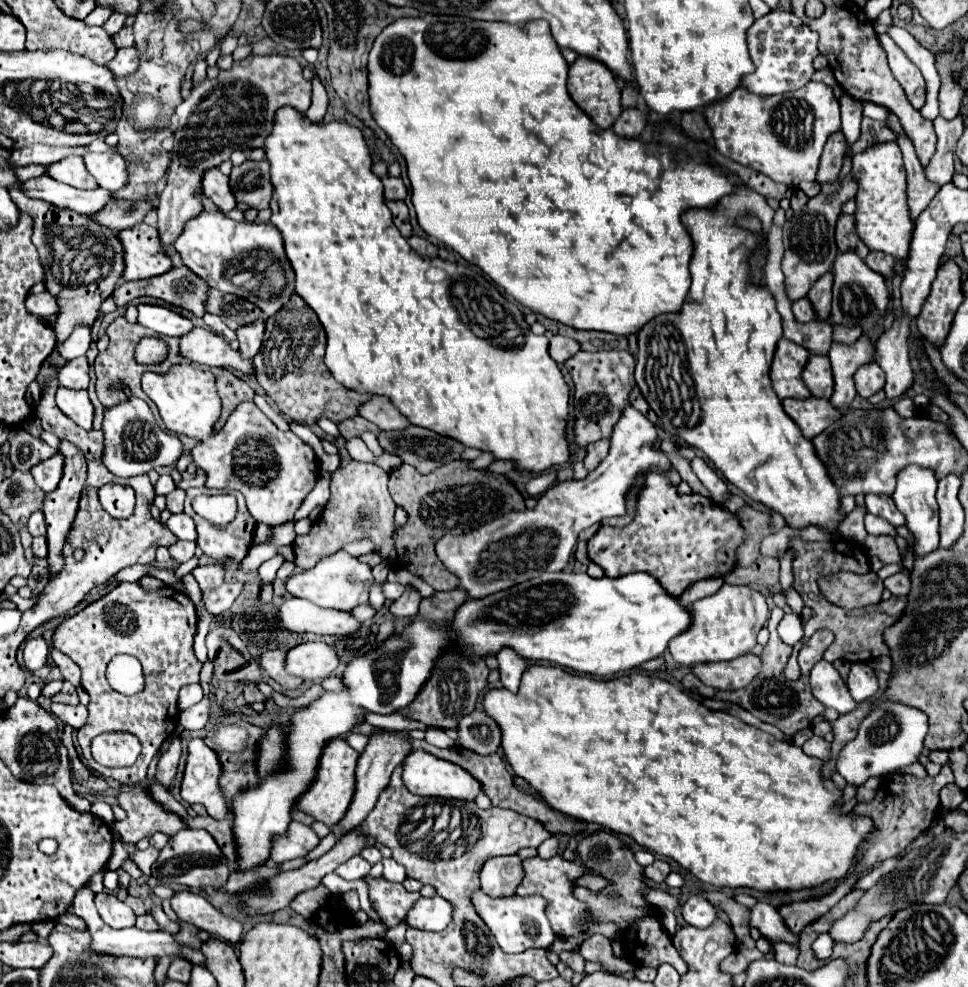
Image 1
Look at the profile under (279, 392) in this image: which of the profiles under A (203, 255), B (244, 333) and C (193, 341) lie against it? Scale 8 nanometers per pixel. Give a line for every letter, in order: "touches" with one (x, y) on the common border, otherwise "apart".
A: touches (281, 307)
B: touches (262, 338)
C: touches (253, 366)

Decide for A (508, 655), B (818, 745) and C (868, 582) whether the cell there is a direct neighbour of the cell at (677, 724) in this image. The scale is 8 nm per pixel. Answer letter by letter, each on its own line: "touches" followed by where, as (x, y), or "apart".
A: touches (519, 683)
B: touches (811, 756)
C: apart

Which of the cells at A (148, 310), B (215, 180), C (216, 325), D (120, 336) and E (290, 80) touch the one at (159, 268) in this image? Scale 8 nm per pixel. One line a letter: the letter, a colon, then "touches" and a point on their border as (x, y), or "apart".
A: apart
B: apart
C: apart
D: apart
E: touches (164, 249)

